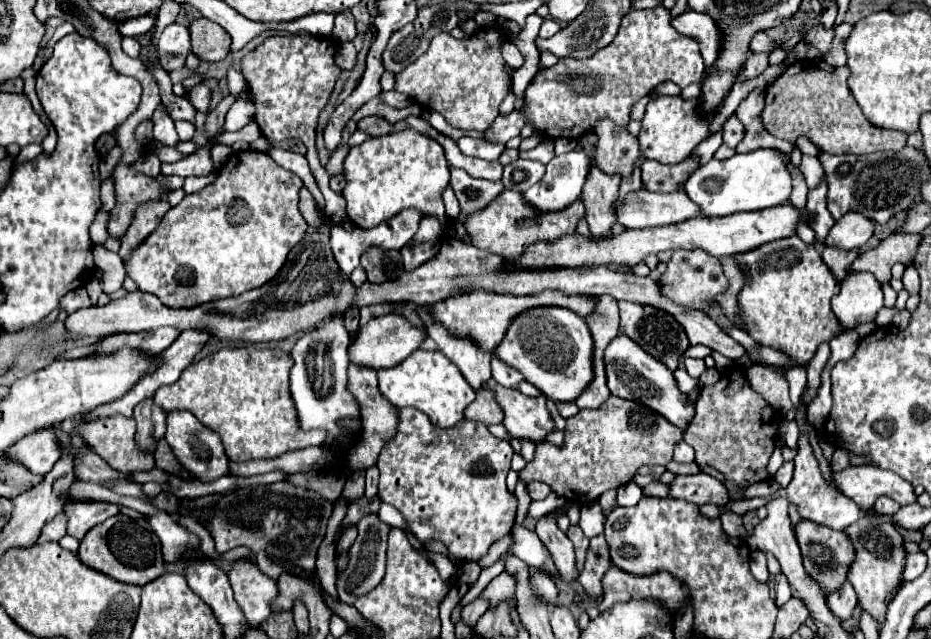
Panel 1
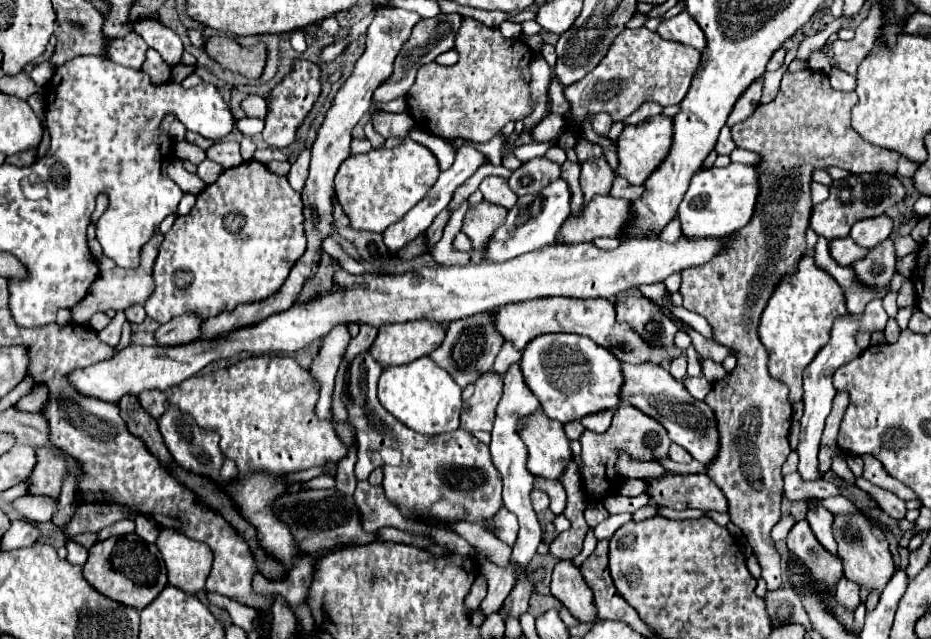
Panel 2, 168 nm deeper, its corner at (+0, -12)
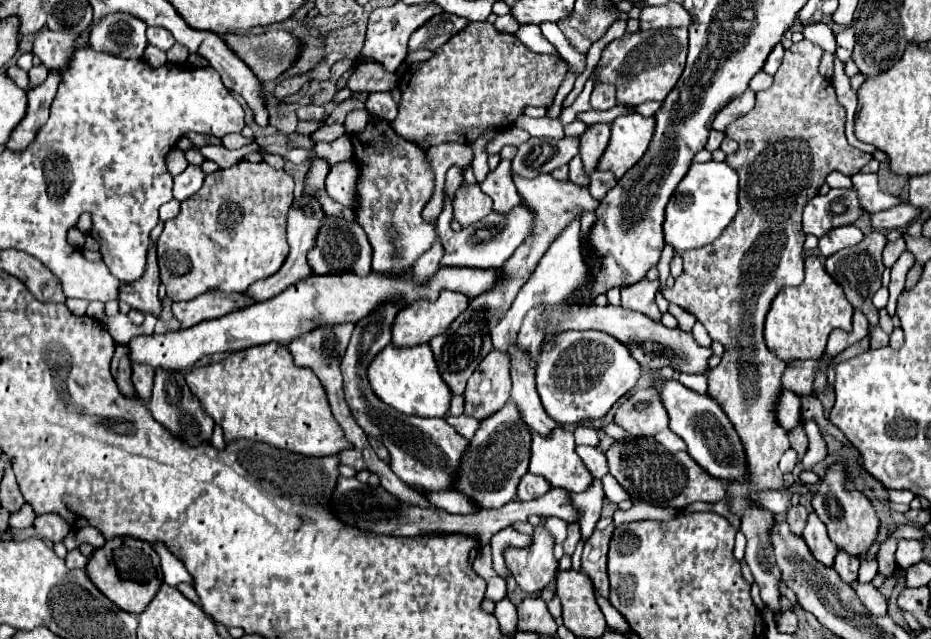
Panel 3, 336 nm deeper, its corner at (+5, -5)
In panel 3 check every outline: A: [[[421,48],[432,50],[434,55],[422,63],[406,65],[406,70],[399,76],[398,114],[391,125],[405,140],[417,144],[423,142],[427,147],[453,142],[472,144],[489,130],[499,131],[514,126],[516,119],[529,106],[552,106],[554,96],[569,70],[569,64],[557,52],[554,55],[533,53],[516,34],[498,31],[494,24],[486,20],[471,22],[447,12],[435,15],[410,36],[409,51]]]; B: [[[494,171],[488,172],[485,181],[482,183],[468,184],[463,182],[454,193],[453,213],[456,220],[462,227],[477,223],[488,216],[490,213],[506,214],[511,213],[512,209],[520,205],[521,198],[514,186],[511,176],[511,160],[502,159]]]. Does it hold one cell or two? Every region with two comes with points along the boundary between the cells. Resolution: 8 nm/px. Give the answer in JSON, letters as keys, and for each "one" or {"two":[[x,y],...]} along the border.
{"A":{"two":[[471,22],[451,36],[432,50]]},"B":{"two":[[479,183],[479,187],[491,199],[493,211]]}}

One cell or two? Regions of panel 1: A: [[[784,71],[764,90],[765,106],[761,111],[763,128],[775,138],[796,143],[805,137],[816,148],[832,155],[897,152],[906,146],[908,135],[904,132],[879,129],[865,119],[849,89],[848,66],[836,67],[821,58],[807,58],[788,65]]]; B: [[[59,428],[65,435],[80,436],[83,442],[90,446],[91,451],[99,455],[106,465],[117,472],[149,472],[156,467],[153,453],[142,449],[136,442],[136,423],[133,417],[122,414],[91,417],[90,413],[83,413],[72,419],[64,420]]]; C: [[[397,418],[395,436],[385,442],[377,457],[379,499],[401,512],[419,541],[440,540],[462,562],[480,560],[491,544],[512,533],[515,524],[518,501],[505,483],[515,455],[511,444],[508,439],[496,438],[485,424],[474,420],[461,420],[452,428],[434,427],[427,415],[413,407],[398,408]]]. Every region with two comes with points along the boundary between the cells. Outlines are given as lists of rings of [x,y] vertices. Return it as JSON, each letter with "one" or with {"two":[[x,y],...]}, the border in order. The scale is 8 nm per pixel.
{"A":"one","B":"one","C":"one"}

